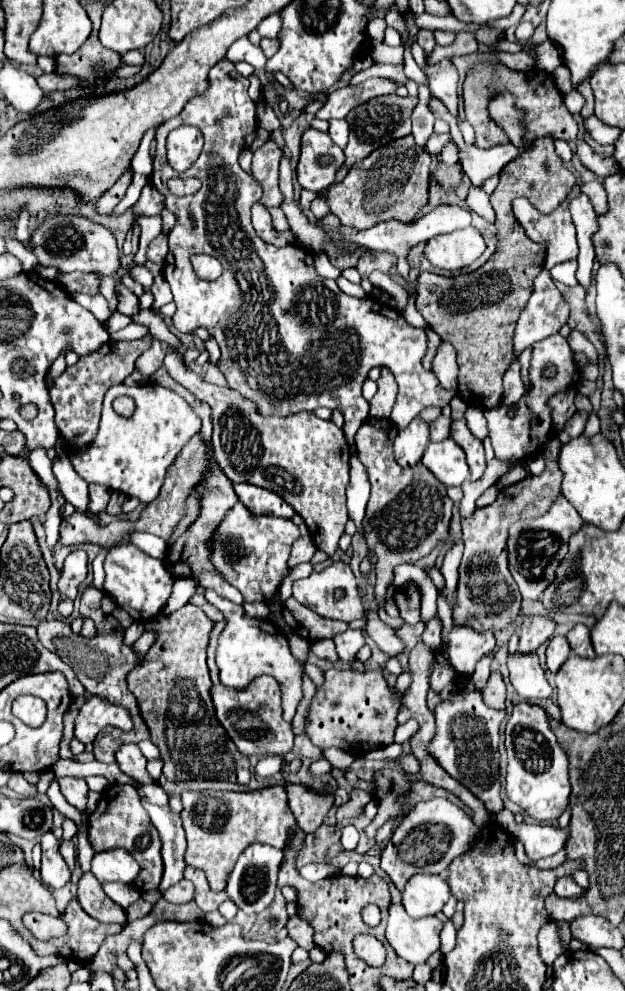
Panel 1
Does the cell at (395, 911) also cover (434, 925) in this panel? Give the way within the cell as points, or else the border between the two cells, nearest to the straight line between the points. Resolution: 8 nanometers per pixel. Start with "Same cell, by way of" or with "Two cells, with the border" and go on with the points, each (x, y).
Same cell, by way of (419, 925)

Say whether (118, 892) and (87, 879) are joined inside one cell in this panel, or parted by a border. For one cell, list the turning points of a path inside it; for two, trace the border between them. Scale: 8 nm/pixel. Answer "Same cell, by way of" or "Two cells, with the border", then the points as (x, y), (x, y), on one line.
Two cells, with the border (102, 884), (102, 887), (106, 895), (108, 895), (115, 903), (117, 903), (117, 905), (120, 905), (121, 907), (123, 907), (123, 909), (125, 909)

